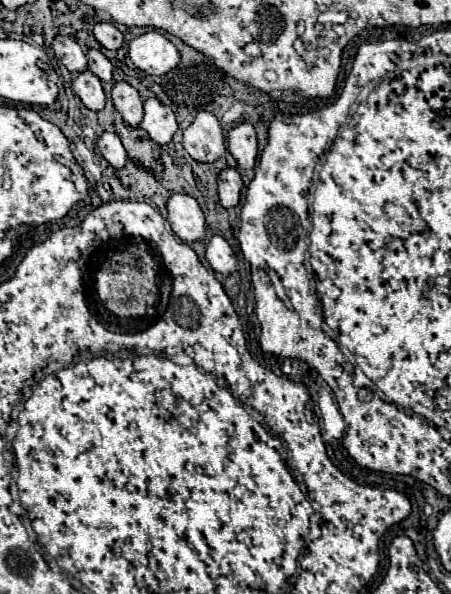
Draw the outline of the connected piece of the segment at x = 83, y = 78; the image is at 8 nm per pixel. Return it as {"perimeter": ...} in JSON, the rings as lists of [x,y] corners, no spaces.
{"perimeter":[[[80,72],[76,78],[74,78],[74,86],[72,90],[80,96],[82,104],[94,112],[102,110],[106,100],[104,100],[104,90],[102,90],[102,82],[90,72]]]}

